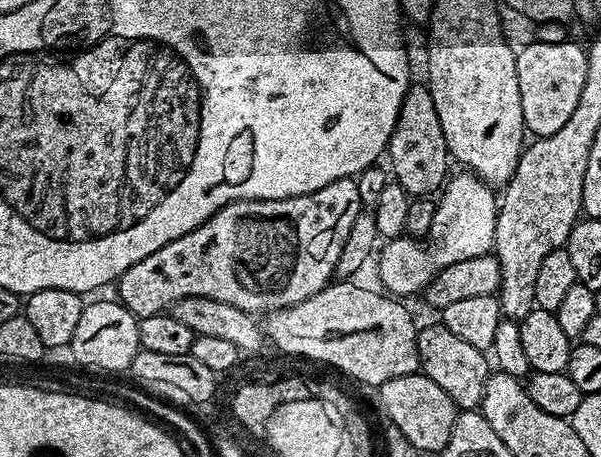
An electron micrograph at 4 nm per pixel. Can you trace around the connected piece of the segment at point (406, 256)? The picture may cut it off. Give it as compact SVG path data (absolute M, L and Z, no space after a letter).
M473 173L451 174L436 199L430 234L424 241L414 237L391 239L379 257L381 286L391 296L406 297L425 292L434 274L456 261L491 254L496 233L499 200L495 188Z

